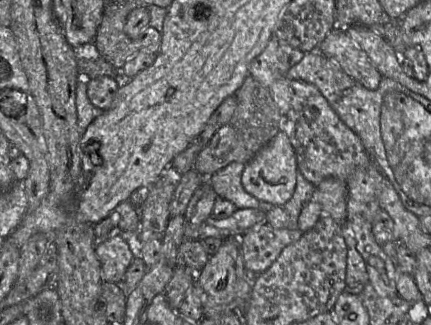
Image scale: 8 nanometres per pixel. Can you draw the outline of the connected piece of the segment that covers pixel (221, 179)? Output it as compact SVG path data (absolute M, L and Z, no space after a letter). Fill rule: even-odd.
M231 162L205 180L210 183L218 197L230 201L237 209L258 209L262 201L247 193L242 185L244 168L244 163Z

